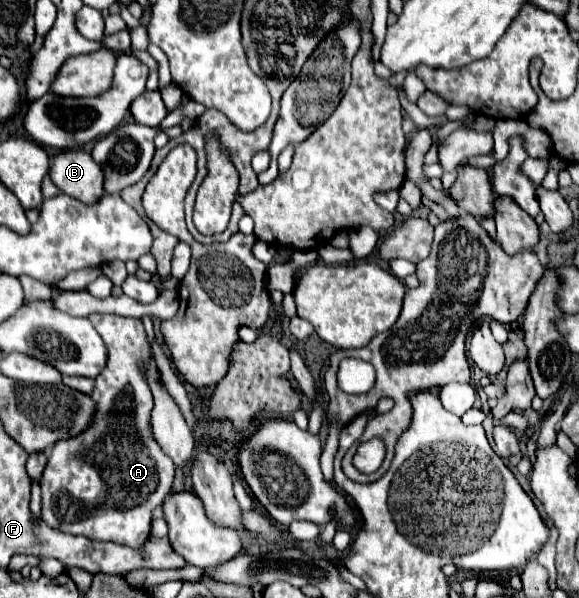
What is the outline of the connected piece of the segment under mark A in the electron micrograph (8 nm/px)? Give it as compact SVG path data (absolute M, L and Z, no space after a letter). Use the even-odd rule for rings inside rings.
M90 314L88 320L108 346L108 364L106 370L96 378L96 388L92 392L96 408L90 426L78 436L58 440L48 456L48 464L40 480L42 520L50 528L58 528L68 534L80 534L90 540L116 542L140 550L150 538L152 510L164 502L174 482L174 462L164 454L152 434L152 394L142 374L138 374L138 362L150 354L150 346L142 320L138 318L126 318L118 314Z

